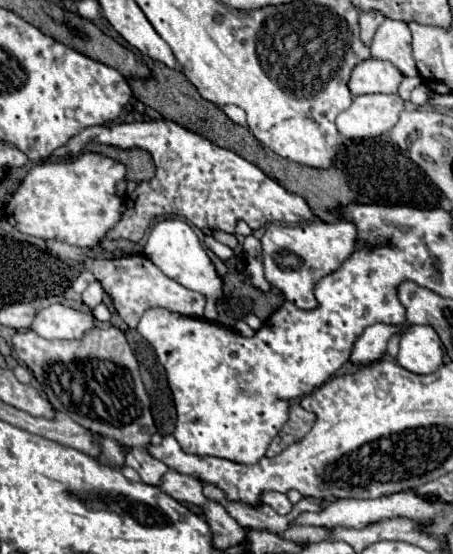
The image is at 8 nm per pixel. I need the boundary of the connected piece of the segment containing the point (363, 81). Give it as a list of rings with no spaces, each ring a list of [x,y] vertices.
[[[368,58],[354,68],[350,76],[350,92],[354,96],[374,94],[374,92],[396,94],[402,78],[404,78],[402,72],[394,64],[386,60]]]

